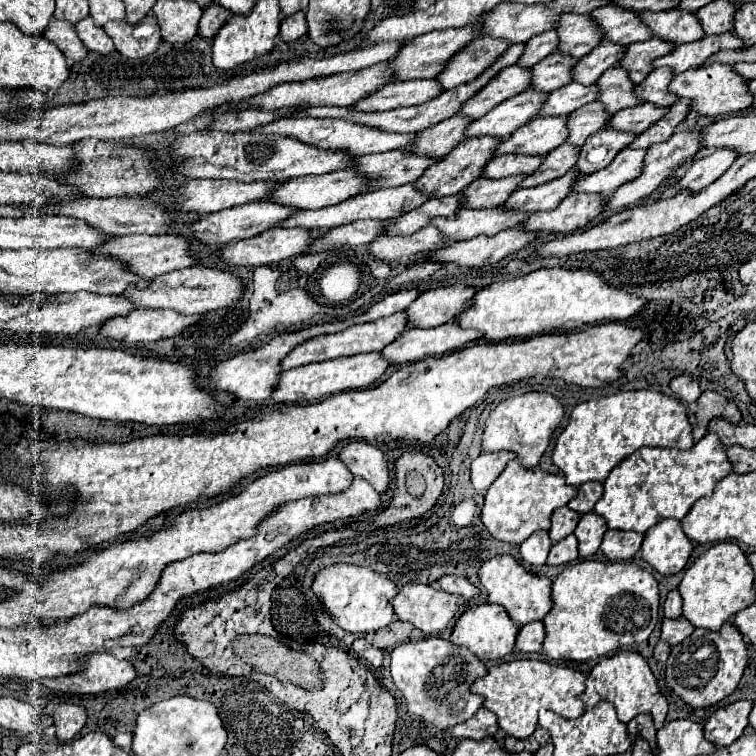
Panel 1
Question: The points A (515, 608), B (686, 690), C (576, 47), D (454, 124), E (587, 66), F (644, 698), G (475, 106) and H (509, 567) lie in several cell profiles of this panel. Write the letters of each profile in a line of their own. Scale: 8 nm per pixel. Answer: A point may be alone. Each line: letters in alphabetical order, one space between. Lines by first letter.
A H
B
C
D
E
F
G

